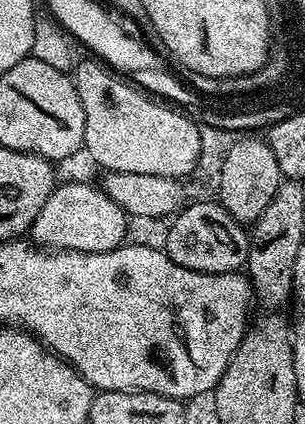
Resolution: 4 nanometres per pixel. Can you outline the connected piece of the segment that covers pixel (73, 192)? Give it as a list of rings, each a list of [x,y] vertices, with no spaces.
[[[70,181],[67,185],[59,184],[54,193],[48,195],[48,203],[40,207],[40,215],[36,215],[28,233],[35,246],[50,251],[67,249],[77,253],[107,253],[127,240],[126,221],[128,214],[112,203],[97,184]]]

